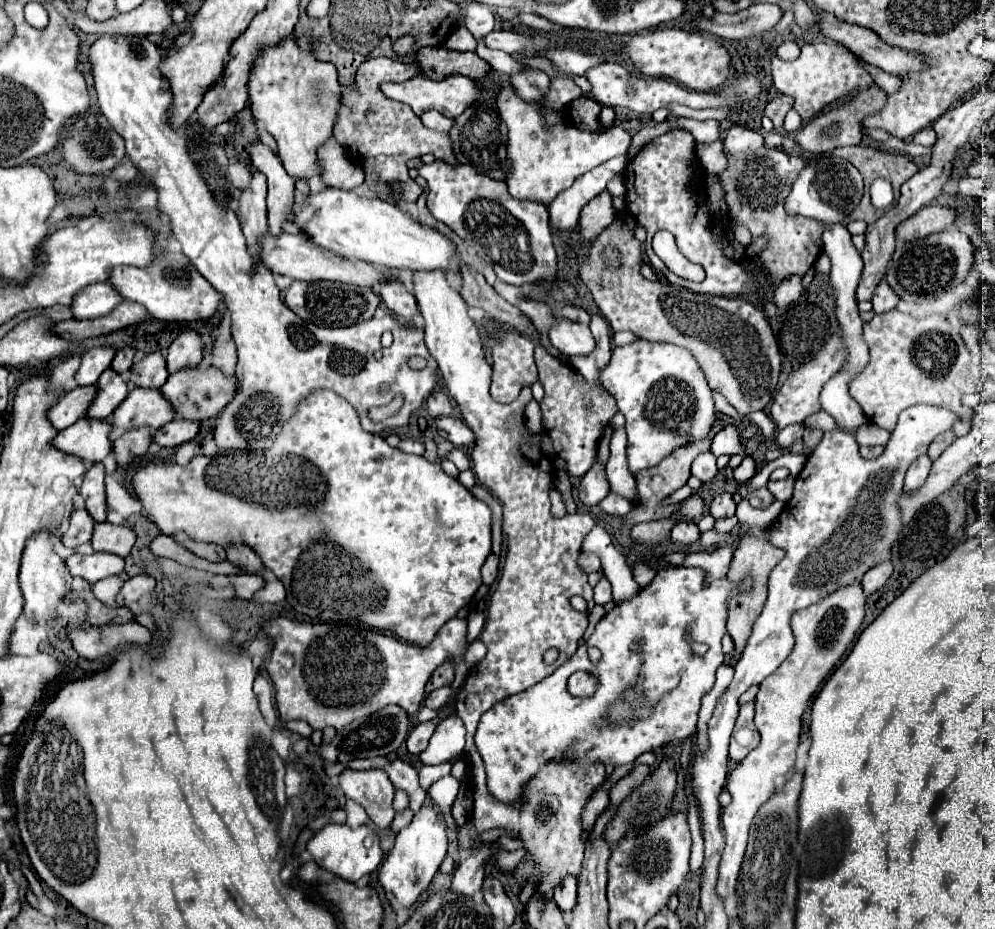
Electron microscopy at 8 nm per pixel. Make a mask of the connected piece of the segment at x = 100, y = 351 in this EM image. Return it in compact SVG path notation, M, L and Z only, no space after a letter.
M94 347L90 351L86 351L80 359L80 369L76 371L76 383L86 387L86 385L94 385L98 381L98 377L104 373L104 369L110 367L112 359L114 359L116 349L112 347Z

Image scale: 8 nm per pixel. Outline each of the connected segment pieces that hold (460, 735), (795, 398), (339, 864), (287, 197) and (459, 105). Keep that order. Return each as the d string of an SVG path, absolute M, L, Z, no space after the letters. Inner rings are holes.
M450 715L436 727L430 739L430 745L420 753L420 761L422 763L444 763L448 759L454 759L464 749L464 735L466 735L466 729L460 717Z
M832 335L826 345L814 355L812 361L808 361L806 365L794 369L790 373L790 377L784 381L784 385L780 387L780 391L776 393L774 401L772 401L772 407L770 407L770 413L772 413L772 421L776 423L776 431L784 429L786 425L792 425L792 423L802 423L808 415L820 411L820 403L818 403L818 395L824 387L824 383L834 375L838 373L838 369L844 365L844 357L846 357L846 351L844 351L844 345L842 345L842 339L840 335Z
M326 825L322 831L314 833L314 837L308 841L306 849L320 867L328 869L336 877L342 877L342 879L354 881L354 883L362 875L372 873L382 861L379 837L370 827L350 829L348 825Z
M262 143L252 145L252 165L266 175L268 181L268 227L270 235L284 233L284 225L294 217L294 179L286 173L284 165Z
M452 75L442 81L432 81L428 77L416 77L410 81L404 81L404 83L384 83L382 91L386 97L410 105L410 109L418 115L422 115L430 109L436 109L444 117L454 119L460 113L464 113L464 109L468 109L468 105L472 105L472 101L476 101L476 93L480 93L480 85L474 79L468 79L464 75Z

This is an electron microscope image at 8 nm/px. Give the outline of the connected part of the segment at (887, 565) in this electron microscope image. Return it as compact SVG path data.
M884 561L884 563L872 567L872 569L862 577L860 585L862 585L862 589L864 589L866 593L874 593L874 591L878 591L878 589L888 581L890 575L892 575L892 563L890 563L890 561Z

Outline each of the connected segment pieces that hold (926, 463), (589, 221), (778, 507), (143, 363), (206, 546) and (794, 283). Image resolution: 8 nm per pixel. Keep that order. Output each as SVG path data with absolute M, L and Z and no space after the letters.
M928 455L918 457L910 465L910 469L906 473L906 479L904 479L904 493L916 493L916 489L920 489L920 485L924 485L924 481L930 473L930 465L932 465L932 461L930 461Z
M608 191L594 197L580 213L580 227L582 227L582 243L590 243L596 235L608 227L618 217L618 211L612 205L612 197Z
M743 497L737 505L735 515L739 523L746 523L751 527L765 527L777 519L782 509L784 509L784 505L781 501L775 500L774 503L768 507L769 509L754 509L751 507L748 498Z
M160 351L144 355L138 363L132 365L130 369L130 381L136 387L144 387L144 389L160 389L164 385L164 381L168 379L168 371L166 371L166 361L162 357Z
M188 539L188 541L184 543L184 547L190 549L194 555L198 555L198 557L202 557L202 559L208 559L208 561L224 561L224 559L226 559L224 547L214 545L214 543L198 543L198 541Z
M788 277L774 291L774 303L776 307L784 309L786 305L792 305L800 295L802 295L802 277Z

